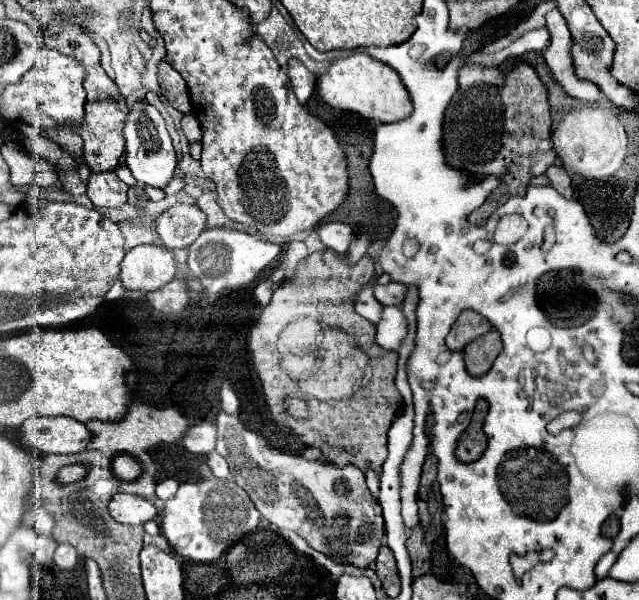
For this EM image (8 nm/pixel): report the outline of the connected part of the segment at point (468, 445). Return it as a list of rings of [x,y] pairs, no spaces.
[[[479,400],[473,412],[473,420],[467,426],[467,430],[461,434],[457,444],[457,458],[461,462],[475,462],[481,458],[483,450],[487,448],[487,436],[483,432],[483,420],[487,416],[489,404],[487,400]]]

